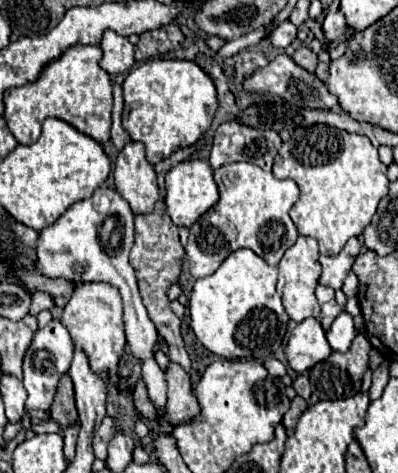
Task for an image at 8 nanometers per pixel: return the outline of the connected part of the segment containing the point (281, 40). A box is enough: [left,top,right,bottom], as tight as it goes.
[270,26,296,48]

